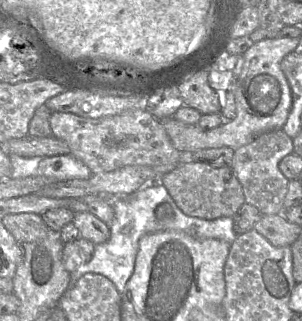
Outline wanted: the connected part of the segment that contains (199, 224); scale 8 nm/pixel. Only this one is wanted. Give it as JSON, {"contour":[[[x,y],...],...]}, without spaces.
{"contour":[[[154,181],[138,189],[137,191],[120,196],[107,196],[111,198],[111,206],[114,211],[114,218],[109,226],[110,238],[107,242],[95,245],[93,258],[90,262],[83,263],[78,270],[72,273],[72,281],[75,283],[86,273],[97,273],[107,277],[113,282],[117,291],[122,297],[126,284],[134,271],[135,259],[138,252],[139,240],[146,234],[165,230],[180,230],[197,239],[220,239],[229,245],[236,239],[237,234],[233,229],[232,217],[221,217],[214,220],[200,219],[188,216],[175,204],[168,191],[160,181]]]}

